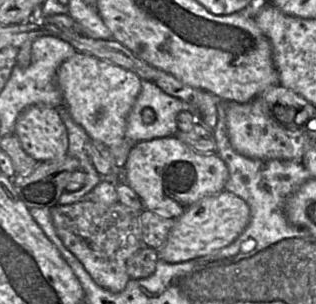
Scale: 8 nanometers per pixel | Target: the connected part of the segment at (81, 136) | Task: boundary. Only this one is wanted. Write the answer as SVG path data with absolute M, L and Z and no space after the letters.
M60 106L57 110L67 129L67 155L77 158L80 162L80 171L85 173L85 182L81 189L74 192L64 192L60 196L58 205L68 205L82 201L82 197L102 180L102 177L91 164L90 152L109 150L109 148L100 142L92 140L85 130L74 122L65 106Z

